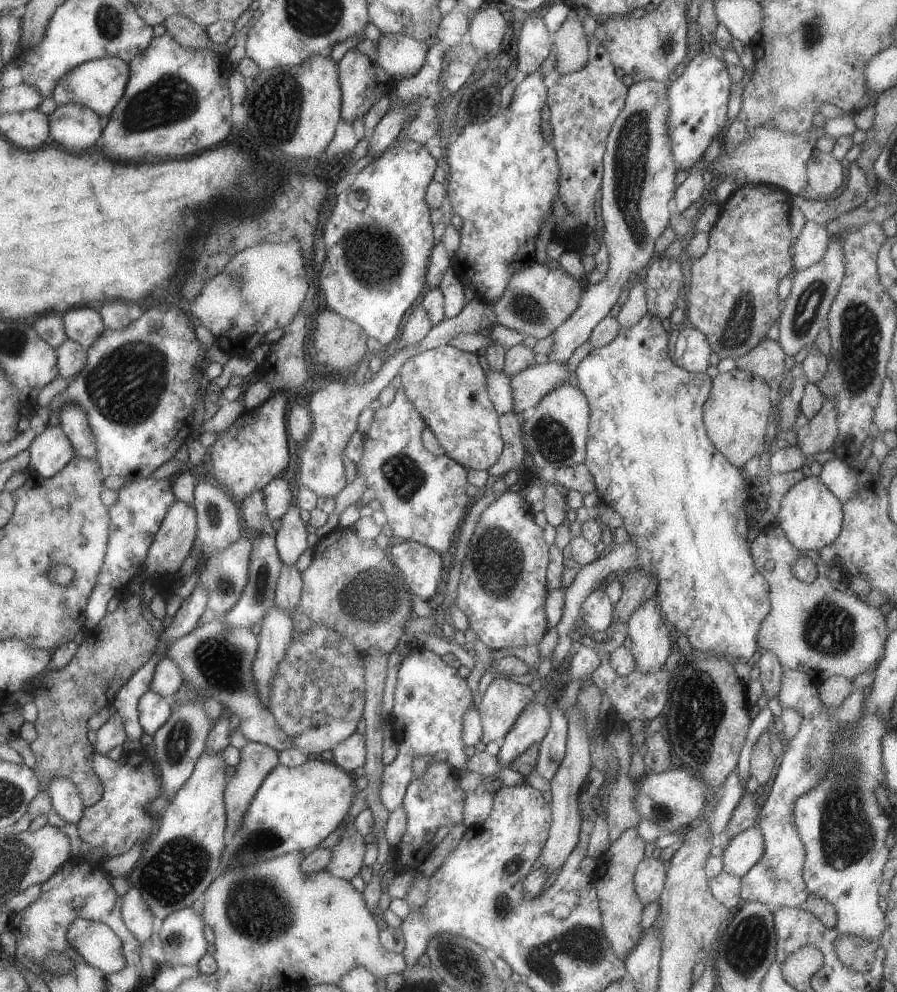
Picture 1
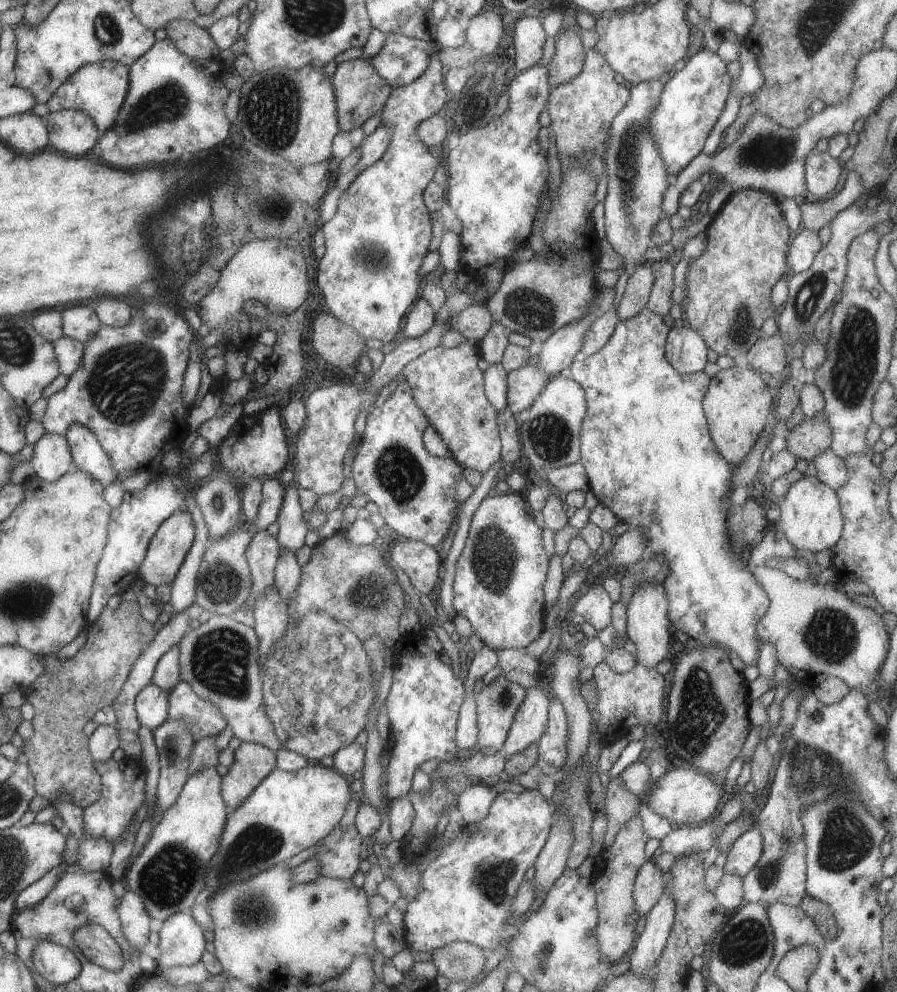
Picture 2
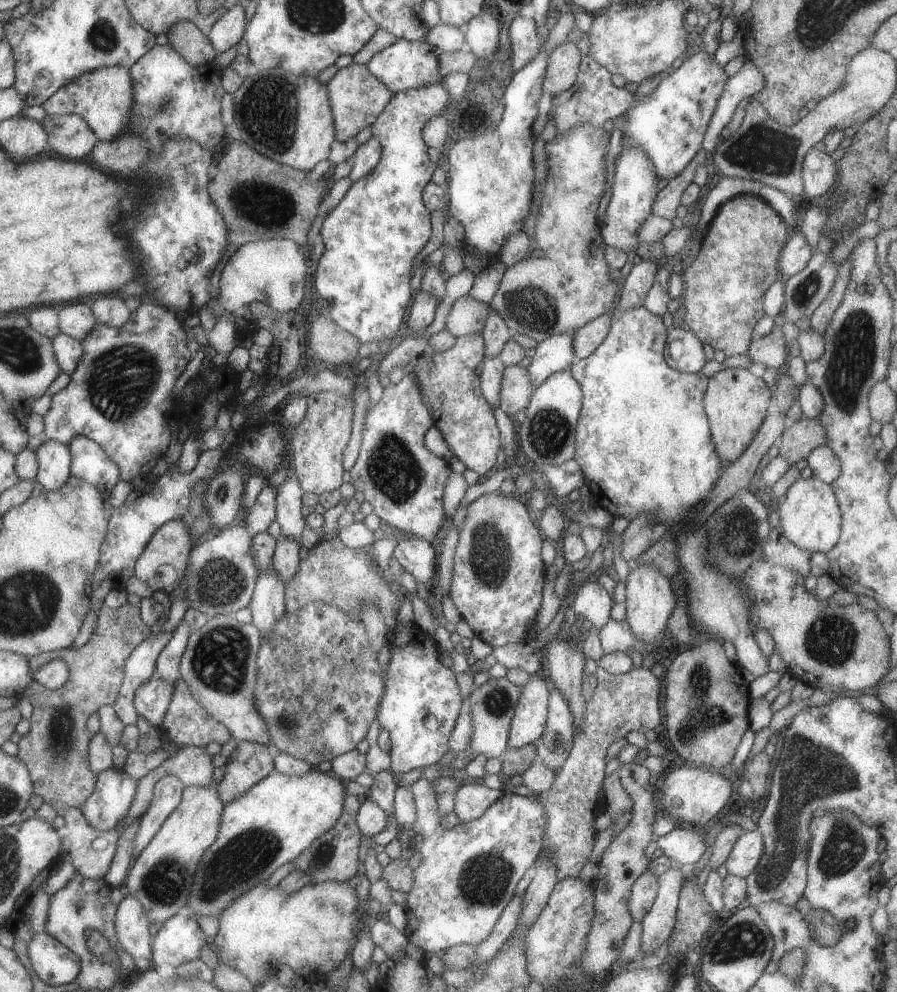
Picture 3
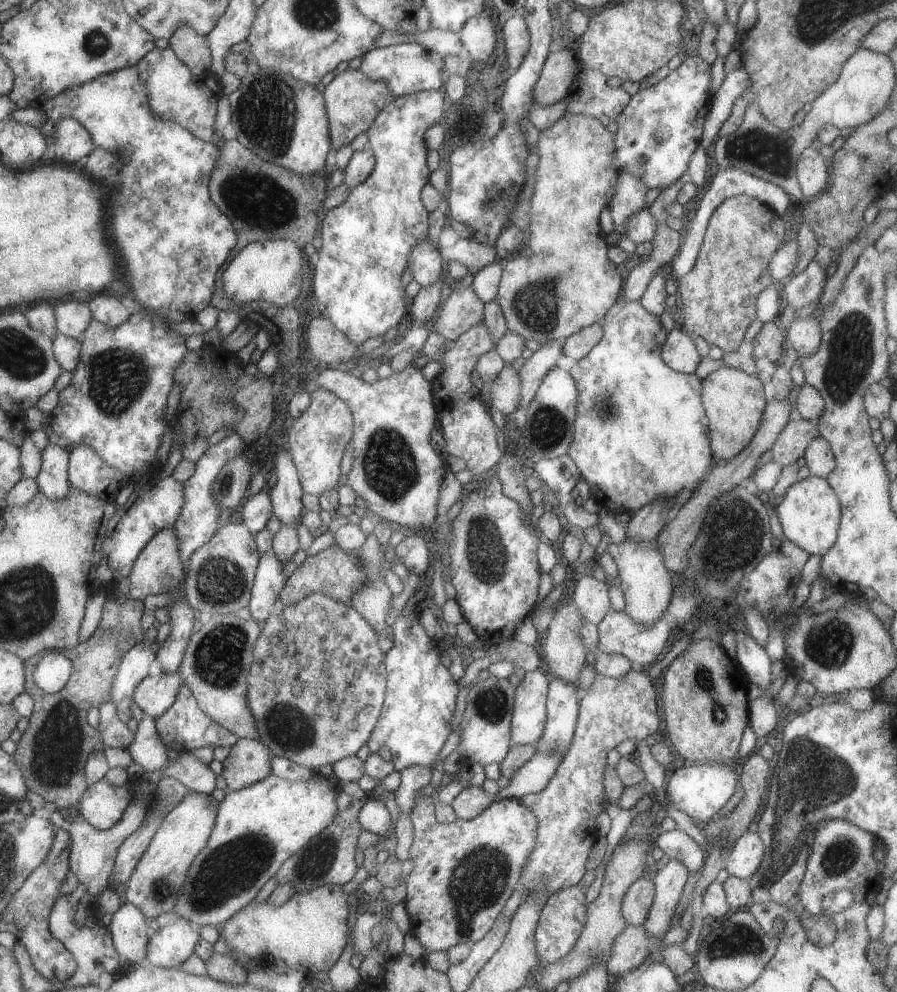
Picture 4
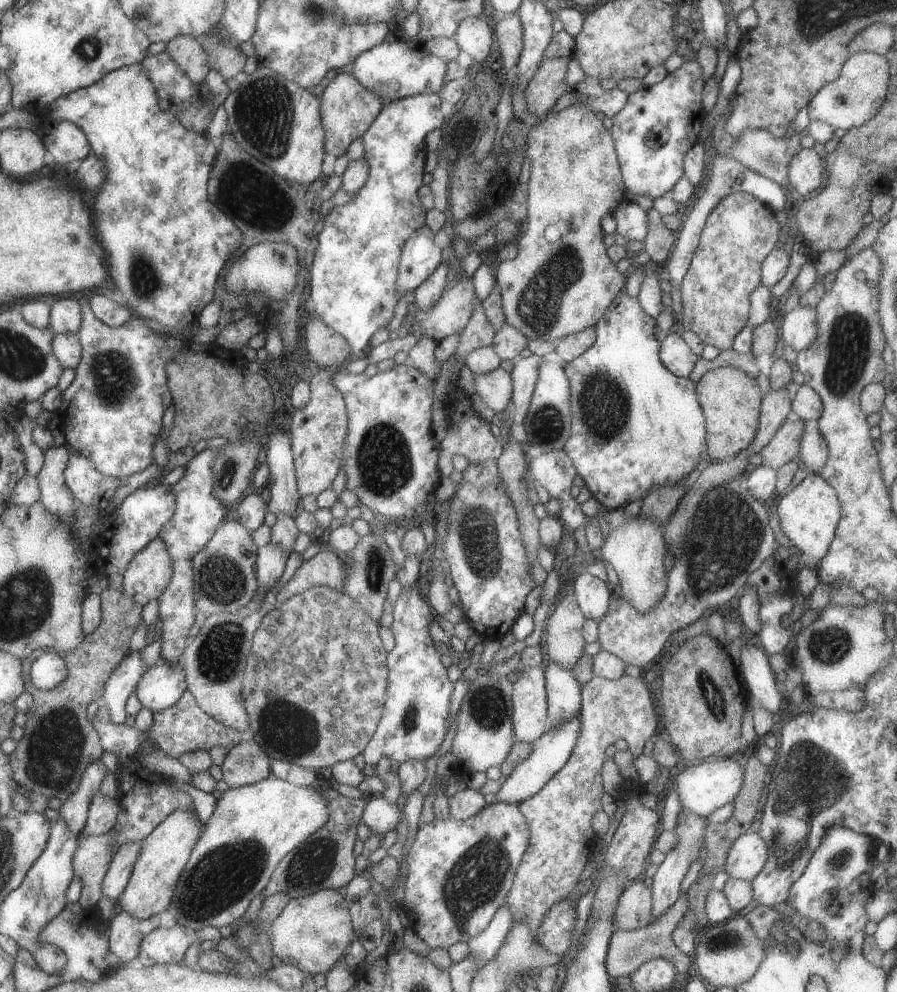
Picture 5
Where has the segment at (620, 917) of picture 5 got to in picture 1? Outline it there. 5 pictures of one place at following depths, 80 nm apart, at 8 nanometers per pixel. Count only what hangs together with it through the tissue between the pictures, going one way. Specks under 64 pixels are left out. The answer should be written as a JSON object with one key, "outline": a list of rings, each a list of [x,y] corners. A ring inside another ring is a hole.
{"outline":[[[643,857],[638,862],[633,875],[634,891],[644,904],[657,901],[664,887],[667,864],[661,859]]]}

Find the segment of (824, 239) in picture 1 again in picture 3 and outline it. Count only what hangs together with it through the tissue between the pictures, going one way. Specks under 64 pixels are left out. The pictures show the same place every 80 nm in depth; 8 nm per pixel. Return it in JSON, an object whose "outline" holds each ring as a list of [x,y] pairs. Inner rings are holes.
{"outline":[[[801,231],[791,236],[781,249],[778,260],[780,278],[786,279],[805,268],[811,258],[812,248]]]}

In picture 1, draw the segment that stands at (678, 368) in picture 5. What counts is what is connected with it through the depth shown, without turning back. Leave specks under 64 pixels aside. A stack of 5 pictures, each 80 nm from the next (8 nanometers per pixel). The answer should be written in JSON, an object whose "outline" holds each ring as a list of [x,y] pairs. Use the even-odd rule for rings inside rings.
{"outline":[[[674,326],[668,334],[669,358],[690,373],[705,373],[711,349],[705,335],[695,327]]]}

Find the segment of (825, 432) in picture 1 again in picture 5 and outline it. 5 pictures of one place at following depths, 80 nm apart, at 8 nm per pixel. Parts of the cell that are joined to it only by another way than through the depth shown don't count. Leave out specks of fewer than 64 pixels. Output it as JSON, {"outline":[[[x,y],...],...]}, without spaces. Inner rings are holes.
{"outline":[[[801,419],[783,421],[783,424],[775,431],[773,438],[770,438],[768,443],[760,450],[761,464],[778,469],[787,461],[796,460],[803,430],[804,425]]]}

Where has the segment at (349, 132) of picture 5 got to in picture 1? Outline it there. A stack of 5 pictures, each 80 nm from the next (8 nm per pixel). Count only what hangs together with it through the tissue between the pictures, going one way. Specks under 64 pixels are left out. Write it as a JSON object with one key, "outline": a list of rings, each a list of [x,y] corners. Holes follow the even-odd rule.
{"outline":[[[355,47],[348,49],[338,61],[338,81],[340,84],[340,116],[341,119],[351,122],[365,114],[381,94],[389,93],[394,83],[393,78]]]}

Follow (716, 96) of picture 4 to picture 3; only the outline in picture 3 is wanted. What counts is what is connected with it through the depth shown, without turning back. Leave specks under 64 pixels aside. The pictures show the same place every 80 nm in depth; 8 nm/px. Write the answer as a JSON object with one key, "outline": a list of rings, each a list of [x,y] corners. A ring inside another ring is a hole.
{"outline":[[[745,59],[740,70],[725,81],[715,112],[703,134],[702,154],[707,156],[707,153],[708,155],[712,153],[714,146],[720,140],[720,132],[732,120],[733,113],[741,99],[749,98],[753,93],[759,92],[763,85],[764,78],[759,69],[751,59]]]}

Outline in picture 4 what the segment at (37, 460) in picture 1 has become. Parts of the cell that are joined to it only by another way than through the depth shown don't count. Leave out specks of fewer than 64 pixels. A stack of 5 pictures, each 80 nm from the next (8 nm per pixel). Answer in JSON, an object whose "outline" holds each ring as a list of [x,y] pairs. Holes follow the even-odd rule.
{"outline":[[[50,443],[44,448],[42,455],[43,466],[37,478],[40,491],[55,500],[65,498],[70,487],[67,449]]]}

